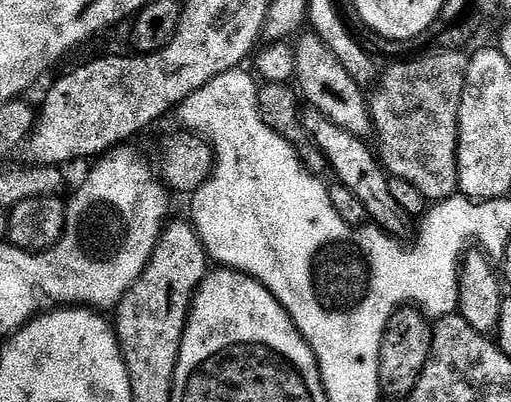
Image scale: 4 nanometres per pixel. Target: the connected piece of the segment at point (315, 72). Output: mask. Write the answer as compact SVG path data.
M304 31L299 38L300 40L294 41L293 44L295 51L294 79L299 80L297 88L302 99L310 107L325 114L325 118L337 122L337 126L349 130L357 137L366 137L372 131L372 127L369 102L365 97L364 89L352 78L349 70L345 70L345 66L341 66L337 54L333 54L333 50L329 50L326 42L321 37L316 36L314 31Z

